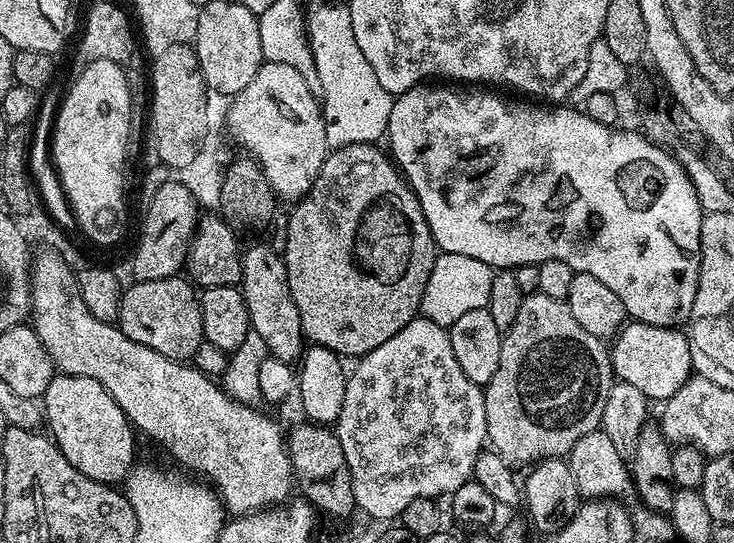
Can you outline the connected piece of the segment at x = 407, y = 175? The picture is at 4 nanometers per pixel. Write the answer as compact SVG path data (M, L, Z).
M432 82L418 84L393 99L386 144L392 147L391 159L402 173L408 187L416 193L416 201L419 202L426 218L426 226L440 252L466 254L470 258L478 258L478 262L486 262L493 270L514 270L523 264L539 265L547 260L566 262L566 266L570 266L573 272L594 274L598 282L610 286L610 290L614 290L614 294L622 298L624 311L633 321L650 326L676 328L691 317L694 294L700 277L700 227L705 213L700 210L700 203L688 176L684 173L684 168L670 152L663 152L660 149L663 147L647 135L639 136L636 132L623 132L620 126L594 122L594 118L590 118L576 106L545 106L540 102L523 104L520 100L507 100L506 97L499 96L496 93L499 91L496 90L471 92L468 89L471 87L468 86L435 88L434 85Z

